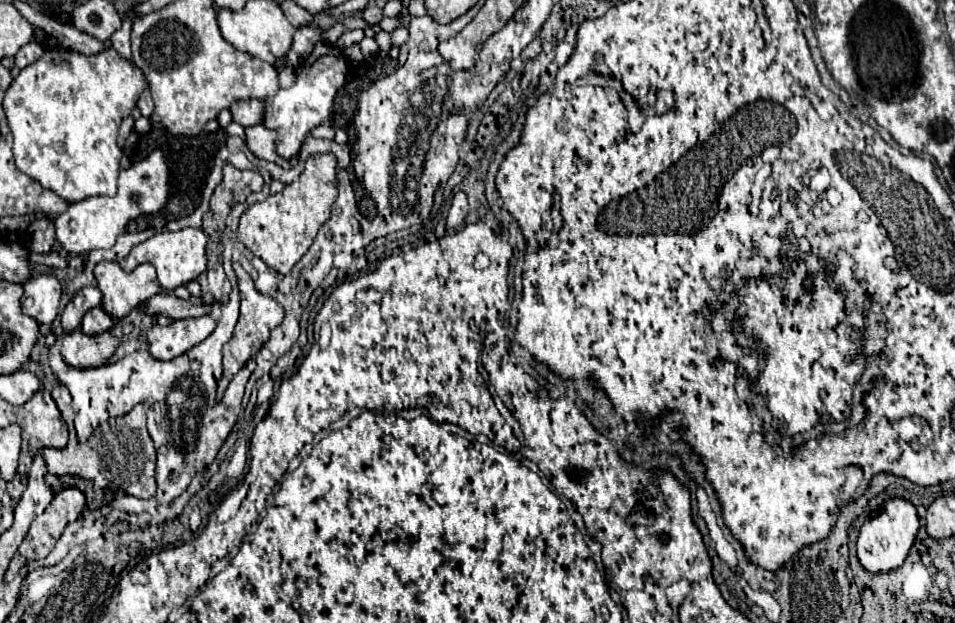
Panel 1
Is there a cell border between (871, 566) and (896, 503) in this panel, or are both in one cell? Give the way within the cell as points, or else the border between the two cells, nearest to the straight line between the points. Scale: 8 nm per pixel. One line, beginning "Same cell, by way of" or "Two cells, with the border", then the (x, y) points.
Same cell, by way of (888, 554), (896, 529)

